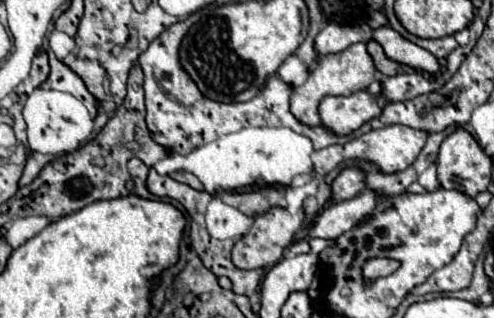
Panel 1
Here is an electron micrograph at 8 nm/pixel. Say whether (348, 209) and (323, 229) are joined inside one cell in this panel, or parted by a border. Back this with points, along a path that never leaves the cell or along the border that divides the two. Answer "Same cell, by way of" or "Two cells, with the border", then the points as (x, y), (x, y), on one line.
Same cell, by way of (333, 216)

